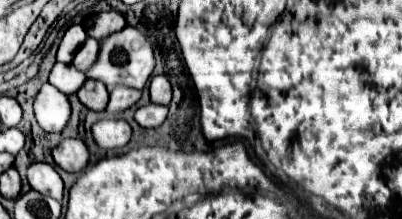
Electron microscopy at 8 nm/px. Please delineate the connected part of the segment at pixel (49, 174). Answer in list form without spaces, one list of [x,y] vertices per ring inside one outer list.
[[[34,163],[28,167],[28,183],[32,185],[32,189],[36,189],[42,195],[48,195],[56,201],[62,201],[62,191],[64,191],[64,183],[60,179],[60,175],[56,173],[56,169],[48,163]]]

